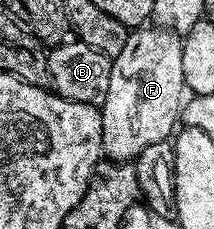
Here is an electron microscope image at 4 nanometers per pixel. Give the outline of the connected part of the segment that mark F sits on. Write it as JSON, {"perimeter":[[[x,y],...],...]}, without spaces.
{"perimeter":[[[138,28],[131,32],[120,56],[111,61],[108,92],[100,103],[102,153],[115,162],[130,162],[138,158],[148,144],[167,141],[180,122],[184,103],[181,37],[172,30],[146,29],[150,28]]]}

